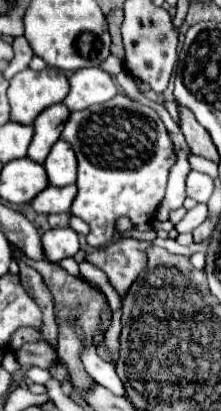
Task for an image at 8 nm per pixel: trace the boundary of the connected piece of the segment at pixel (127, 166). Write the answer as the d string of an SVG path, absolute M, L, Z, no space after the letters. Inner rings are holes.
M115 95L107 103L71 113L61 139L71 143L77 155L77 197L71 213L91 227L91 247L115 241L115 221L119 217L129 217L133 225L149 223L155 217L177 155L163 121L151 107L127 95Z

